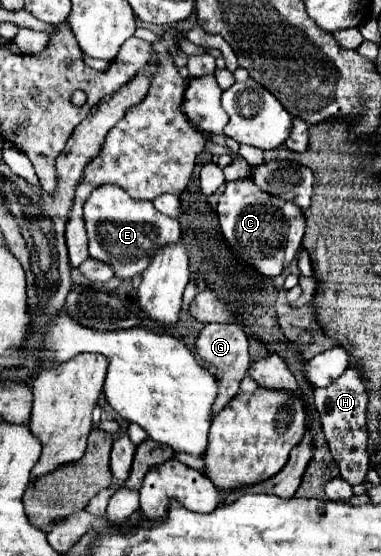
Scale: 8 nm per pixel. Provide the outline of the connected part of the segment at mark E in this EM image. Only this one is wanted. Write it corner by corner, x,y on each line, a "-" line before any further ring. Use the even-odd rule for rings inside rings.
105,184
91,192
91,198
87,198
83,206
83,218
89,236
89,256
111,264
115,276
121,280
141,274
161,246
181,240
181,228
177,220
163,216
147,200
135,200
127,196
127,192
115,184

